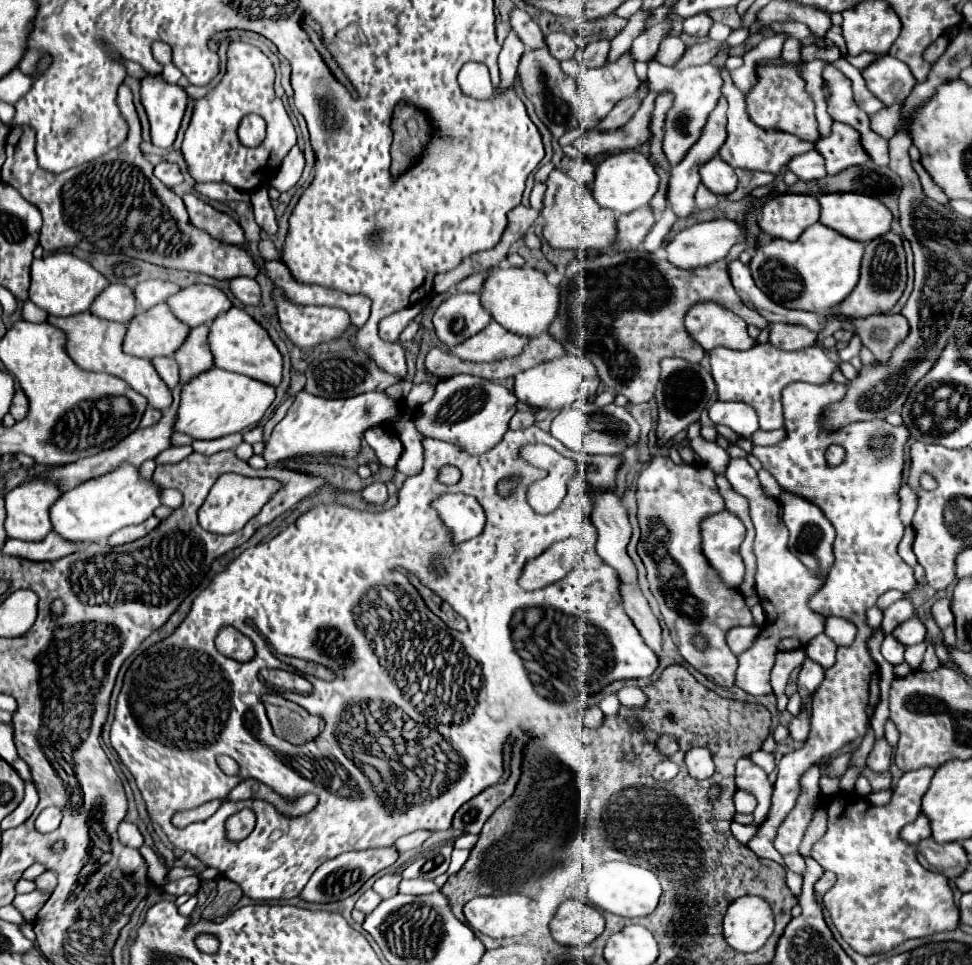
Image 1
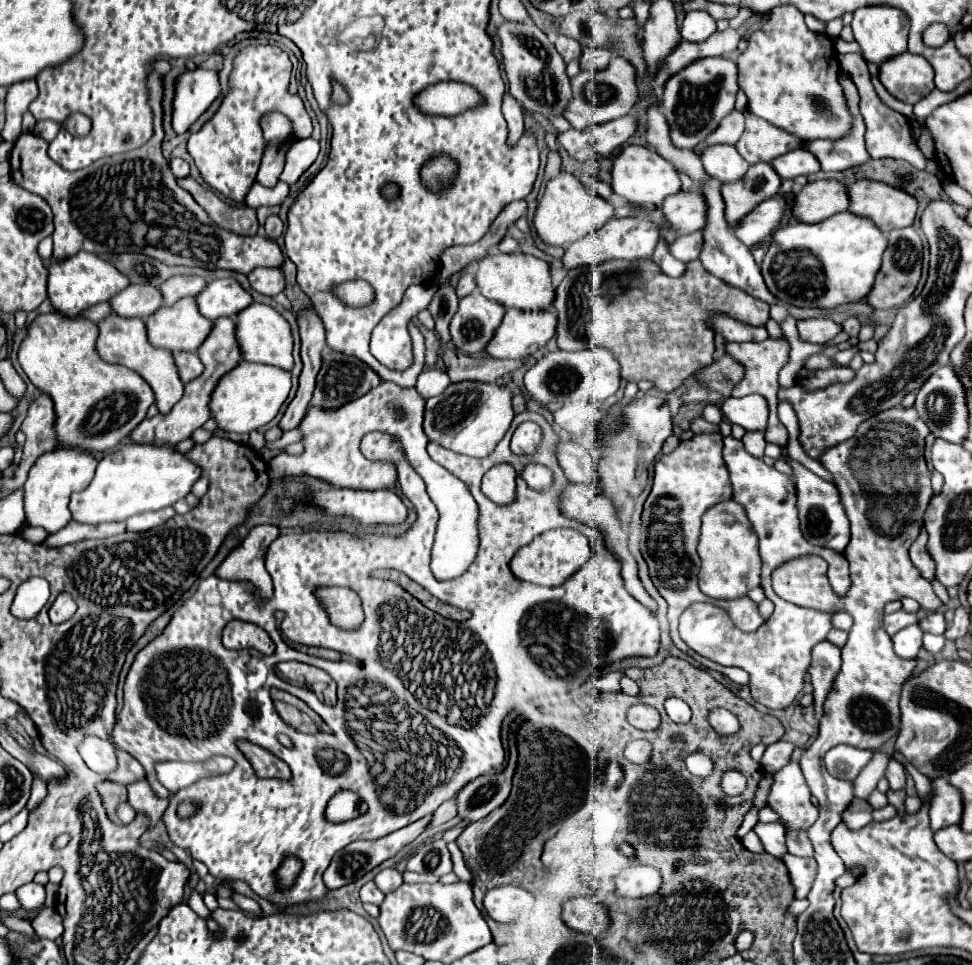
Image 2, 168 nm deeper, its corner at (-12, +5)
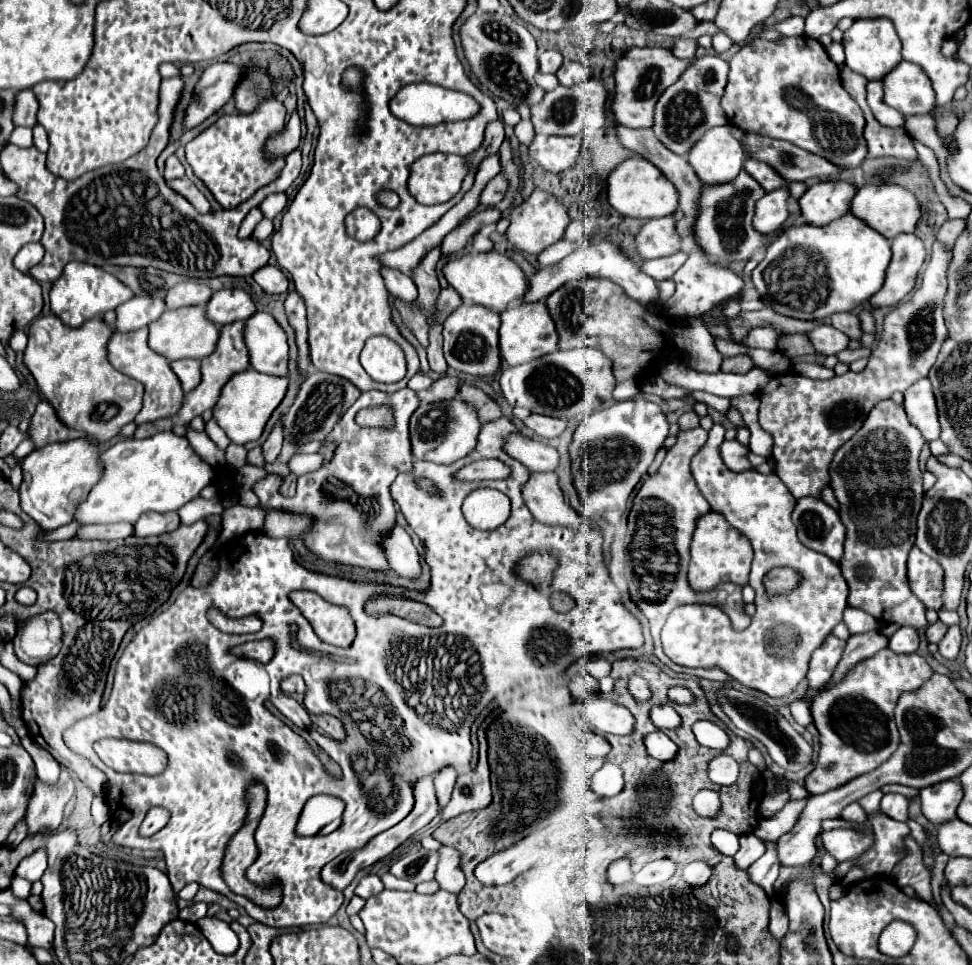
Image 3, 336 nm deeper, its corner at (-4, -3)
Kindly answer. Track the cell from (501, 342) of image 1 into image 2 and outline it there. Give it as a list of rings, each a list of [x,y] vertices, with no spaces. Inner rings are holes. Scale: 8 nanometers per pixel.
[[[508,309],[502,325],[496,329],[492,343],[488,343],[486,353],[496,359],[526,359],[536,353],[536,349],[544,347],[556,335],[556,313],[552,309],[542,311],[520,311]]]

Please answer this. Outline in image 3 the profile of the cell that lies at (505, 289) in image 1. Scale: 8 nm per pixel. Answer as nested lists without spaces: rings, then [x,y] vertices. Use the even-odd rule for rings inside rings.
[[[466,253],[456,255],[444,267],[444,275],[448,283],[460,293],[464,303],[484,305],[496,313],[502,313],[510,303],[518,303],[524,299],[528,289],[528,279],[524,271],[506,255],[500,253]]]

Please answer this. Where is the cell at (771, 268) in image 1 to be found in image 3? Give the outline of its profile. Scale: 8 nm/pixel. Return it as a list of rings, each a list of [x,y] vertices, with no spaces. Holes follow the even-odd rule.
[[[848,213],[822,227],[804,223],[784,229],[780,237],[768,245],[764,261],[752,271],[752,281],[762,301],[772,311],[796,319],[828,319],[834,313],[852,311],[854,307],[864,305],[882,287],[890,255],[890,243],[862,219]]]

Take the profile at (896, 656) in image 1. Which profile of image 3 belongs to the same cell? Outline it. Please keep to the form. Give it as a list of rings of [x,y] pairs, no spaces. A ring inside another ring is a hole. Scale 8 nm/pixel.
[[[900,627],[892,637],[890,637],[890,643],[888,647],[894,651],[894,653],[900,653],[900,655],[910,655],[918,649],[918,643],[920,643],[920,637],[918,637],[918,631],[912,629],[912,627]]]

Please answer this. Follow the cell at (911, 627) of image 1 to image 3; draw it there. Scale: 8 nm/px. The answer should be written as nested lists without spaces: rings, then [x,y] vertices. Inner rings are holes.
[[[936,621],[936,623],[928,625],[928,629],[926,629],[926,639],[928,639],[928,643],[938,643],[938,641],[944,637],[946,631],[948,631],[948,627],[946,627],[942,621]]]

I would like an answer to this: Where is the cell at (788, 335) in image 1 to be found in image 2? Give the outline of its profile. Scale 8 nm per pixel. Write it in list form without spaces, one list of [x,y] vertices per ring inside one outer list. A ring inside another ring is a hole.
[[[818,317],[818,319],[798,321],[798,331],[800,331],[800,337],[802,337],[804,341],[824,345],[824,343],[832,341],[832,339],[842,331],[842,327],[840,327],[838,323],[834,323],[832,319]]]

